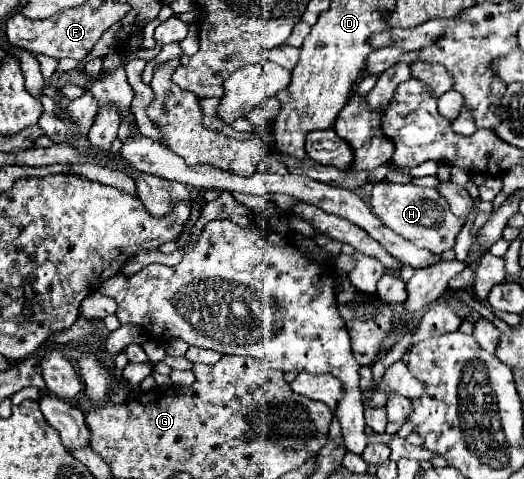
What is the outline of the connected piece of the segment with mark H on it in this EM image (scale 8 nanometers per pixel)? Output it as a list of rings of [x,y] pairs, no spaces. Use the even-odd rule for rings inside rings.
[[[376,183],[372,189],[372,211],[380,217],[380,221],[390,227],[394,233],[400,237],[412,241],[416,247],[442,253],[446,249],[454,247],[456,235],[460,233],[464,219],[456,217],[450,211],[448,201],[438,193],[438,189],[428,189],[428,187],[416,187],[412,183]]]

